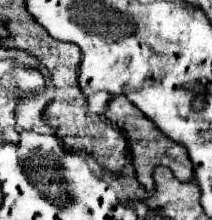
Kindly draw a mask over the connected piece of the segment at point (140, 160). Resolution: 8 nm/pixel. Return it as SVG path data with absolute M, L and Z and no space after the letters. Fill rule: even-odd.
M116 96L110 100L108 104L108 110L106 110L106 118L116 126L120 128L126 138L128 138L128 144L130 144L130 154L132 154L132 164L134 164L134 170L136 170L136 178L138 182L146 188L146 192L154 192L154 178L152 178L152 172L154 172L154 166L166 166L174 172L174 176L180 180L180 182L190 182L194 178L194 166L188 158L188 152L182 144L176 144L174 140L170 140L168 136L164 136L156 126L154 122L150 122L138 108L132 106L132 102L126 98L126 96Z

